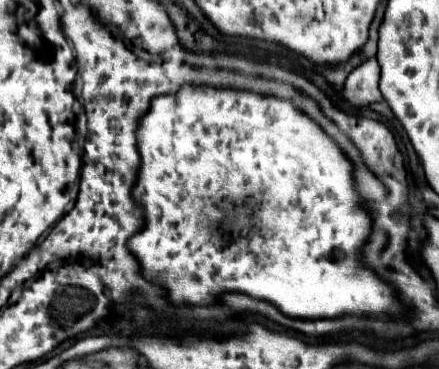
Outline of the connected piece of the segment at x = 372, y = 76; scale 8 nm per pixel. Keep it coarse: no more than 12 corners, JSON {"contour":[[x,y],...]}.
{"contour":[[380,66],[350,72],[342,94],[356,108],[380,102]]}

